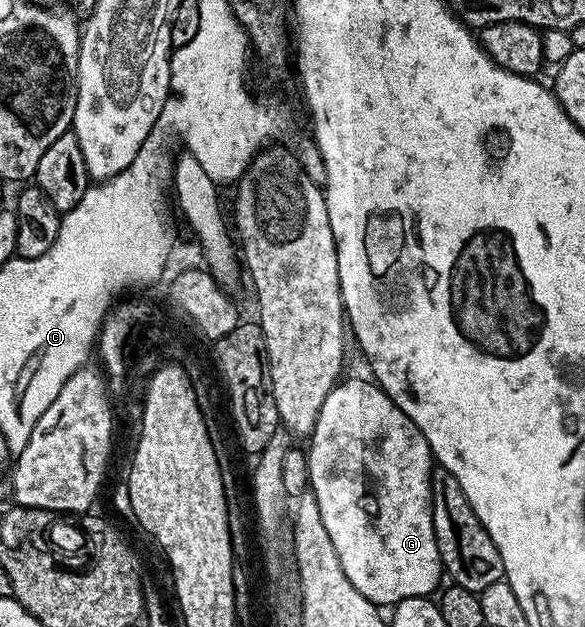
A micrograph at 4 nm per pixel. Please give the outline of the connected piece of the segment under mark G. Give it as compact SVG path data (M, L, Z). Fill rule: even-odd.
M369 378L345 379L335 383L328 393L314 433L308 439L309 490L316 497L316 505L320 505L320 518L328 529L328 537L332 537L336 557L340 557L348 581L352 581L368 601L377 603L379 608L390 609L405 598L433 596L439 590L438 582L444 579L432 521L434 502L430 475L436 460L424 433L382 392L377 382Z

